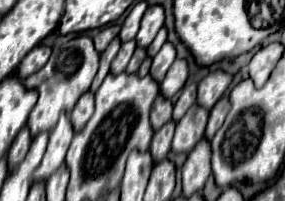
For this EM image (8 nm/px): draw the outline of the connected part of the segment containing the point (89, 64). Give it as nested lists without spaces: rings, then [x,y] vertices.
[[[79,34],[79,36],[71,38],[69,42],[65,42],[63,46],[53,46],[53,54],[47,60],[47,64],[39,72],[35,72],[23,80],[27,88],[39,90],[39,100],[37,100],[35,108],[31,110],[29,120],[27,120],[27,126],[29,126],[33,136],[41,130],[47,130],[47,132],[53,130],[61,110],[71,112],[77,98],[85,90],[89,90],[89,86],[97,74],[97,68],[99,68],[99,52],[95,50],[93,40],[89,36]]]

